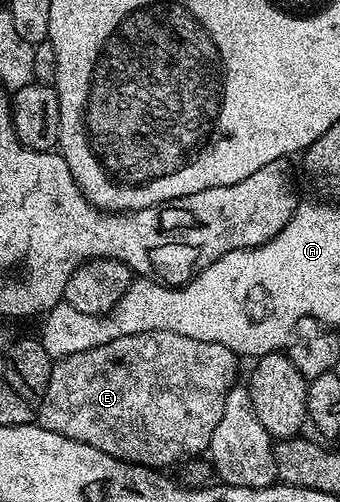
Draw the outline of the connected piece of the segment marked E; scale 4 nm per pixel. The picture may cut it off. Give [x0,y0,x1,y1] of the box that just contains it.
[35,331,238,470]

